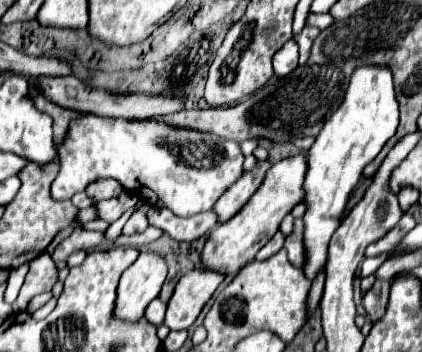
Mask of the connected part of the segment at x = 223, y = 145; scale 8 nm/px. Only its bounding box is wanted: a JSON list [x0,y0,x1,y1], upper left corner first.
[50,114,244,216]

